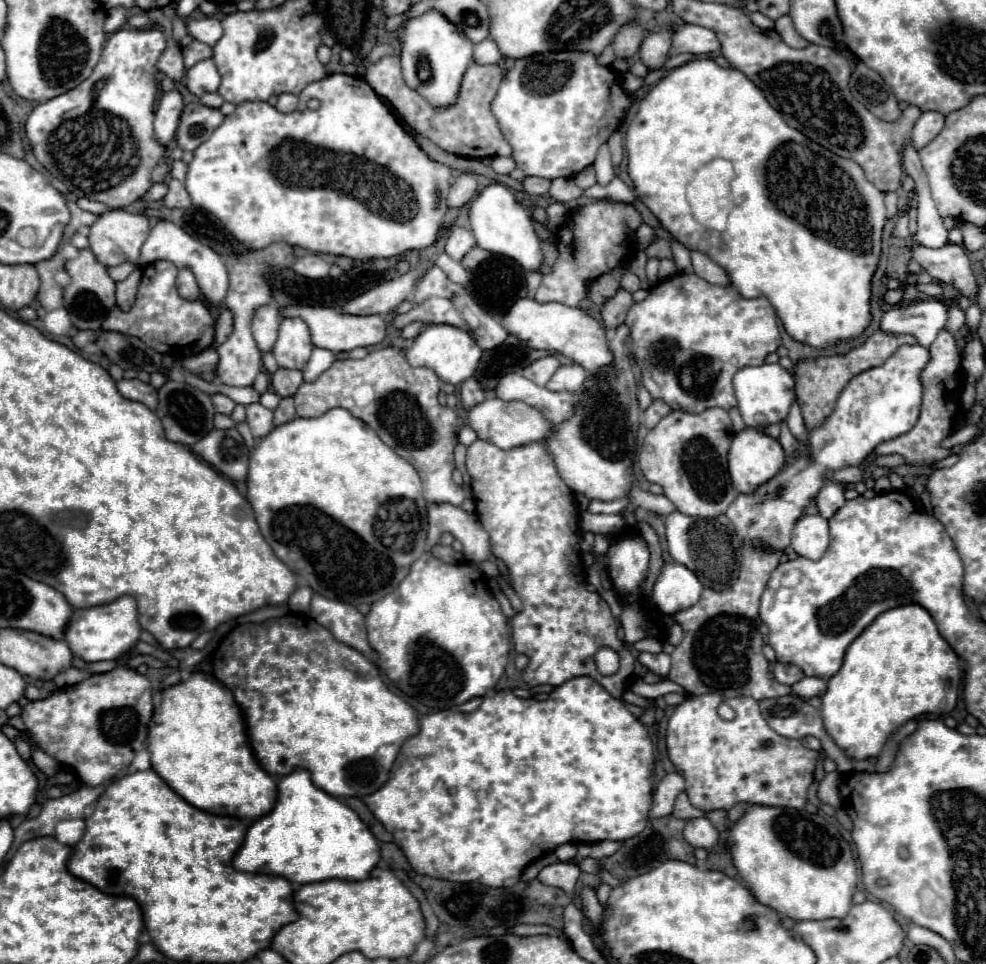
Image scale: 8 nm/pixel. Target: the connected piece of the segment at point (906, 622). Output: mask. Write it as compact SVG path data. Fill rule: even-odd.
M920 605L894 607L884 611L846 651L840 671L828 679L826 693L820 695L820 713L826 733L834 743L856 761L878 757L888 737L906 721L920 715L944 715L956 707L958 689L962 685L962 667L958 655L938 633L930 613Z

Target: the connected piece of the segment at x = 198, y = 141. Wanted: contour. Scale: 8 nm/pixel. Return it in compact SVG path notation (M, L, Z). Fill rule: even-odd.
M198 101L186 103L180 115L178 131L176 131L176 145L182 151L194 151L214 133L214 129L222 121L224 121L224 115L220 113L220 109L206 107Z

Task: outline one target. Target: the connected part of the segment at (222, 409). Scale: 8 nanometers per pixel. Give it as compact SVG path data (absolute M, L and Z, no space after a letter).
M212 395L212 403L216 407L216 413L222 413L222 415L230 415L232 409L236 407L236 403L226 395Z

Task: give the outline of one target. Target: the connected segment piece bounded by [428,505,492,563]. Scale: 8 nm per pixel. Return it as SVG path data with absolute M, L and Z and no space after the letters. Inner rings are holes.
M432 505L428 509L428 541L434 545L448 531L464 545L464 557L472 563L482 563L492 555L490 537L476 515L454 505Z

